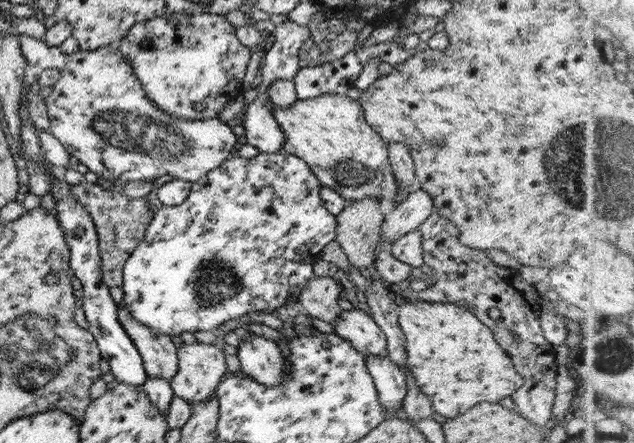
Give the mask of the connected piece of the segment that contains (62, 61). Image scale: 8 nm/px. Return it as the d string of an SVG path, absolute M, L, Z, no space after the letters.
M16 35L19 43L19 49L27 63L35 63L36 66L42 70L53 68L60 74L58 81L52 85L49 96L44 100L45 111L49 122L50 134L64 147L64 150L75 159L78 163L83 163L89 172L94 173L97 178L102 180L119 180L120 183L129 181L151 181L155 180L163 175L168 175L172 180L182 180L189 183L193 183L199 178L206 175L213 168L221 165L227 158L230 157L231 149L235 145L235 134L231 132L229 126L219 120L219 118L213 119L175 119L175 117L169 117L165 115L163 111L159 111L147 97L145 97L144 89L142 85L137 81L137 77L134 77L133 73L129 69L129 65L123 63L121 56L115 53L115 44L112 43L106 47L101 47L93 50L78 49L73 51L71 55L65 55L61 53L58 47L49 47L41 39L29 38L28 36Z

